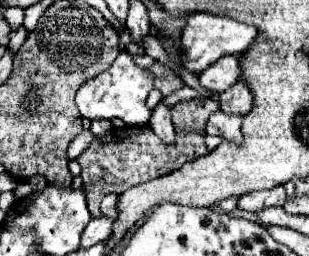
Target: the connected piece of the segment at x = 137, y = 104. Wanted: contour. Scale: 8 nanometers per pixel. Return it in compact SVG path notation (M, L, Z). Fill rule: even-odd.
M119 53L107 71L85 81L77 89L75 101L77 101L81 115L91 119L91 121L117 117L117 119L125 121L127 125L139 125L141 127L141 123L147 123L149 115L151 115L151 109L145 107L145 101L147 101L149 91L153 89L153 81L155 81L155 75L149 69L139 67L133 59L133 55Z

